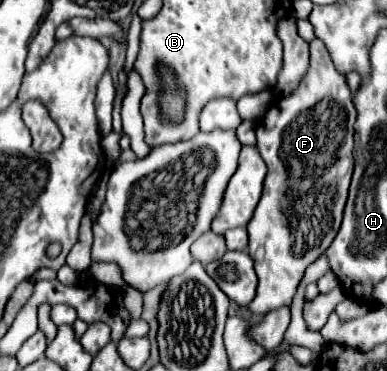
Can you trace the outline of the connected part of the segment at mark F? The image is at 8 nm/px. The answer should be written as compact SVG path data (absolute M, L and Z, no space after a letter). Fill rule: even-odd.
M313 39L311 65L299 89L269 107L257 125L257 149L269 171L261 201L247 223L249 255L259 277L257 295L247 305L251 313L291 307L305 269L335 239L353 173L355 117L345 75L335 69L323 41Z

